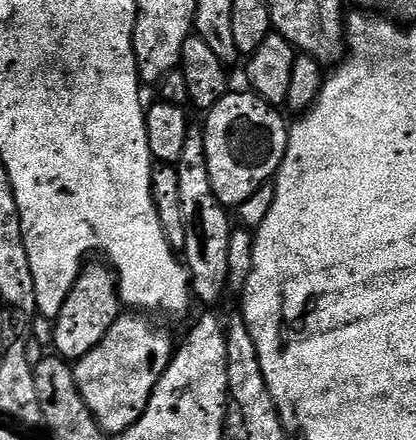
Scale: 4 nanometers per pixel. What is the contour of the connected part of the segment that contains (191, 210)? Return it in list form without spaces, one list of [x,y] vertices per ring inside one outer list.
[[[191,127],[187,131],[187,143],[183,155],[178,159],[179,203],[183,207],[185,224],[185,248],[183,264],[189,270],[189,284],[194,298],[197,297],[205,307],[213,307],[216,301],[225,297],[225,289],[230,288],[227,271],[227,247],[231,247],[231,224],[226,206],[219,203],[211,187],[211,175],[207,171],[207,151],[205,134],[200,128]]]

